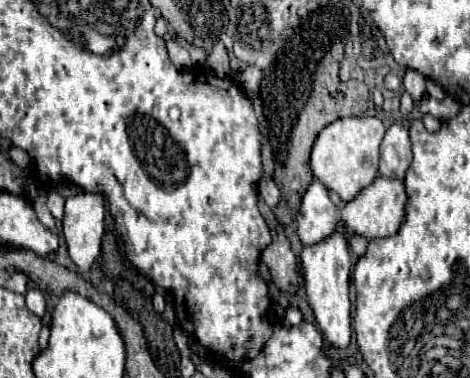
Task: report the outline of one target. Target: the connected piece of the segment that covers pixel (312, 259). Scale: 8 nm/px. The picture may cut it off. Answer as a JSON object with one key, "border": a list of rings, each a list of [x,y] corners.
{"border":[[[334,231],[318,245],[302,247],[302,273],[306,285],[306,297],[314,311],[316,325],[324,337],[324,343],[334,349],[346,349],[350,345],[350,251],[342,231]]]}

